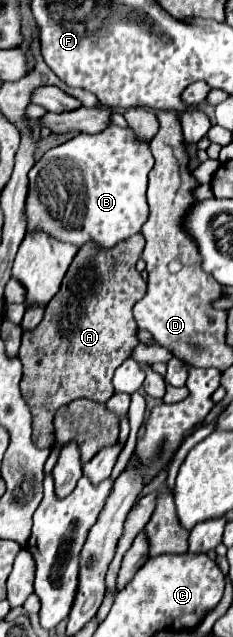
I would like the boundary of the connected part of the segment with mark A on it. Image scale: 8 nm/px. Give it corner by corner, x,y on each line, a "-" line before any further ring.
136,234
124,242
118,242
112,250
100,252
94,244
86,244
74,256
58,294
48,302
42,322
22,336
20,362
24,366
20,392
32,412
32,438
38,448
52,448
54,444
54,414
60,406
76,400
88,398
98,404
106,404
114,394
112,374
128,358
130,350
136,346
136,322
132,316
132,306
146,294
146,282
136,270
136,262
142,254
144,238

